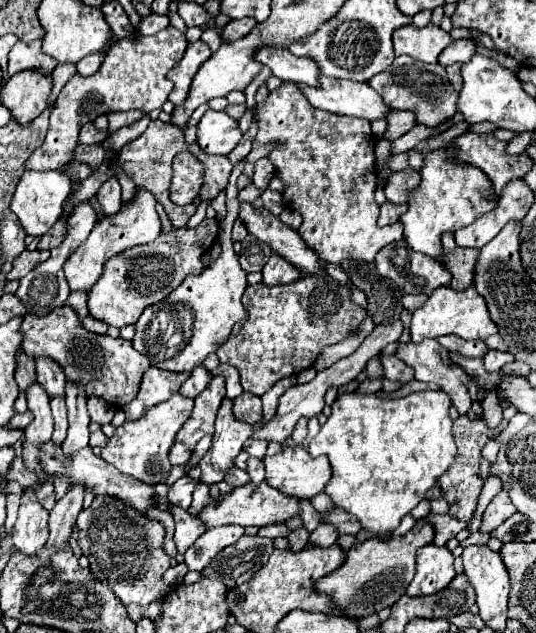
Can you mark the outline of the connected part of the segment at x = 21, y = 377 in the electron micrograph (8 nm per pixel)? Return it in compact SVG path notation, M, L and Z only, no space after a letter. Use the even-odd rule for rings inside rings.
M20 353L18 357L18 369L16 369L16 383L20 387L20 391L26 391L28 387L32 387L36 383L36 371L34 371L34 361L28 363L28 357L24 353ZM30 365L30 371L28 371Z

